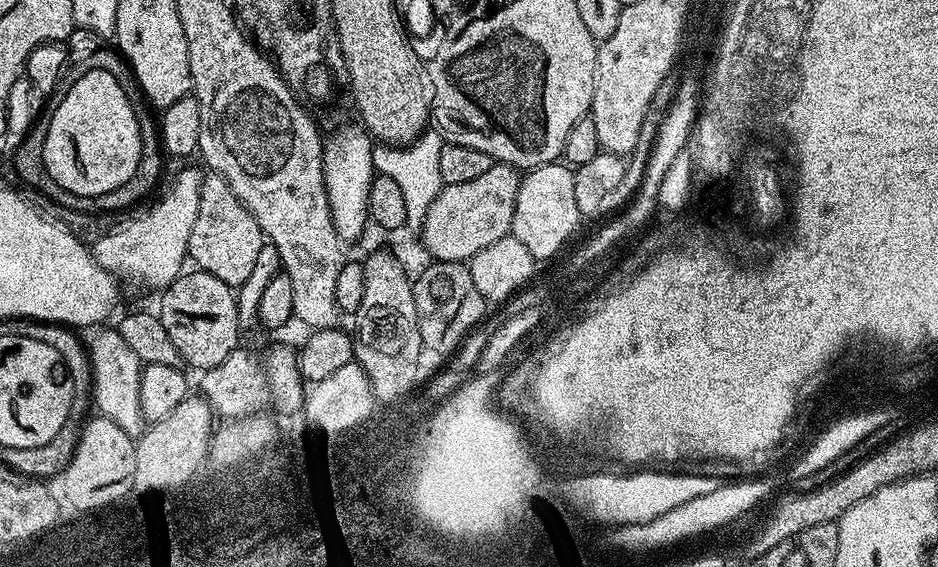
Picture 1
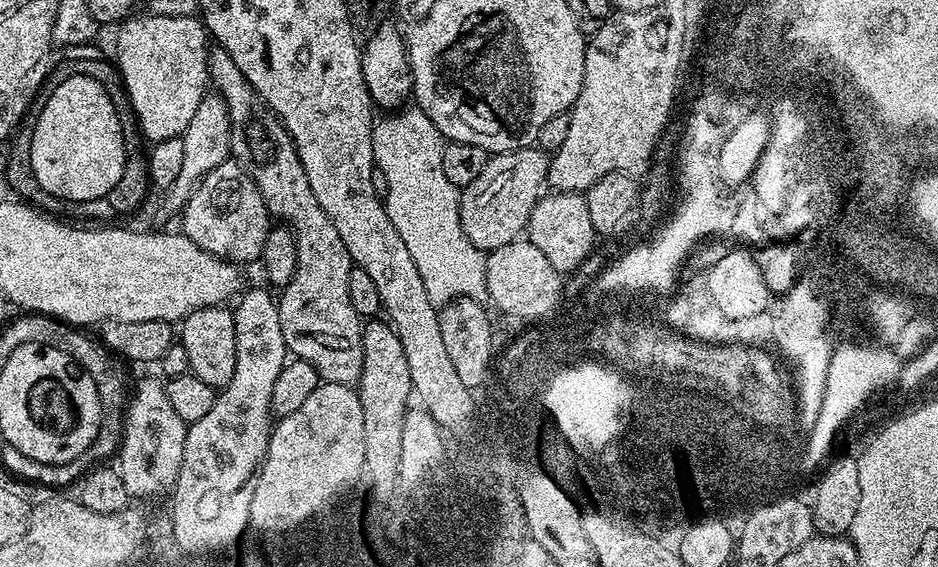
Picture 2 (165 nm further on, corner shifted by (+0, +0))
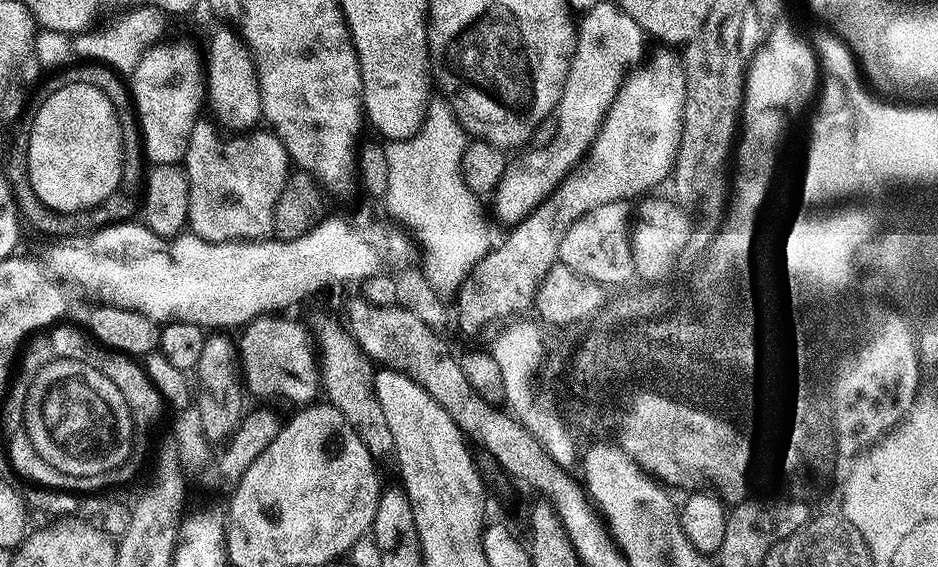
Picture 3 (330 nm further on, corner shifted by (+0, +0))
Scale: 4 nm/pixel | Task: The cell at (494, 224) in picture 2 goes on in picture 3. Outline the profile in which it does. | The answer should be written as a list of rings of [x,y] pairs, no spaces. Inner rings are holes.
[[[598,2],[581,16],[584,17],[578,20],[578,27],[575,29],[576,47],[572,49],[572,59],[568,61],[568,73],[564,78],[564,89],[560,91],[560,102],[554,113],[554,138],[550,138],[546,146],[532,146],[529,147],[529,152],[521,151],[516,154],[521,156],[516,156],[513,160],[511,157],[505,163],[504,173],[491,193],[492,212],[507,226],[519,224],[573,171],[572,163],[589,151],[630,66],[641,59],[640,51],[644,48],[646,33],[638,22],[617,8],[615,3]]]

